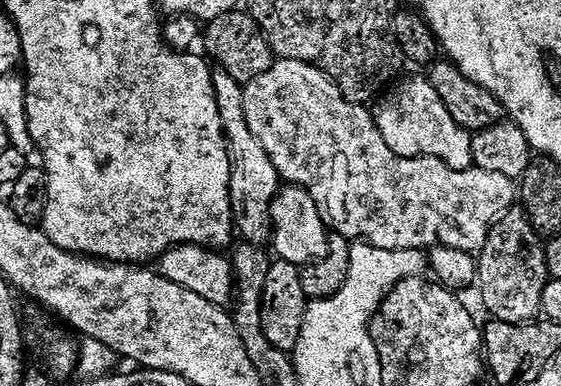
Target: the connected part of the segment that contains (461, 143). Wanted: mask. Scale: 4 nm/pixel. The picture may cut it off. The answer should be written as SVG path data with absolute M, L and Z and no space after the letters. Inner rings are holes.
M415 76L390 88L378 97L373 108L375 125L389 150L398 156L432 156L453 170L472 167L472 133L449 118L449 110L445 110L445 102L437 98L437 90L433 90L430 79Z

